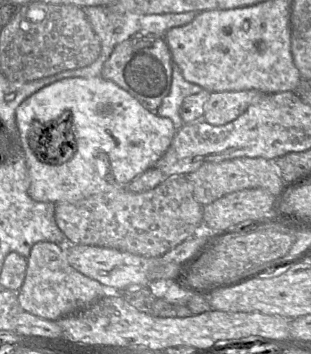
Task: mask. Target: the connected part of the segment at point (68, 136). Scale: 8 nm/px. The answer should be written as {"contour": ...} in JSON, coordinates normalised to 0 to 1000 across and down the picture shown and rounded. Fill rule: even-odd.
{"contour":[[[232,322],[219,347],[135,350],[145,367],[119,381],[119,398],[135,412],[145,446],[125,444],[135,458],[164,466],[196,466],[222,455],[244,429],[248,407],[232,362]]]}

